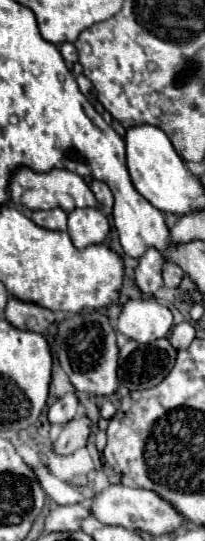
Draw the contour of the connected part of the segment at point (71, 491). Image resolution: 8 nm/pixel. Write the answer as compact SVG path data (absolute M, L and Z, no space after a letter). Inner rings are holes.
M45 464L33 466L33 470L35 470L35 476L39 478L43 492L57 504L81 504L93 498L93 490L61 482Z

